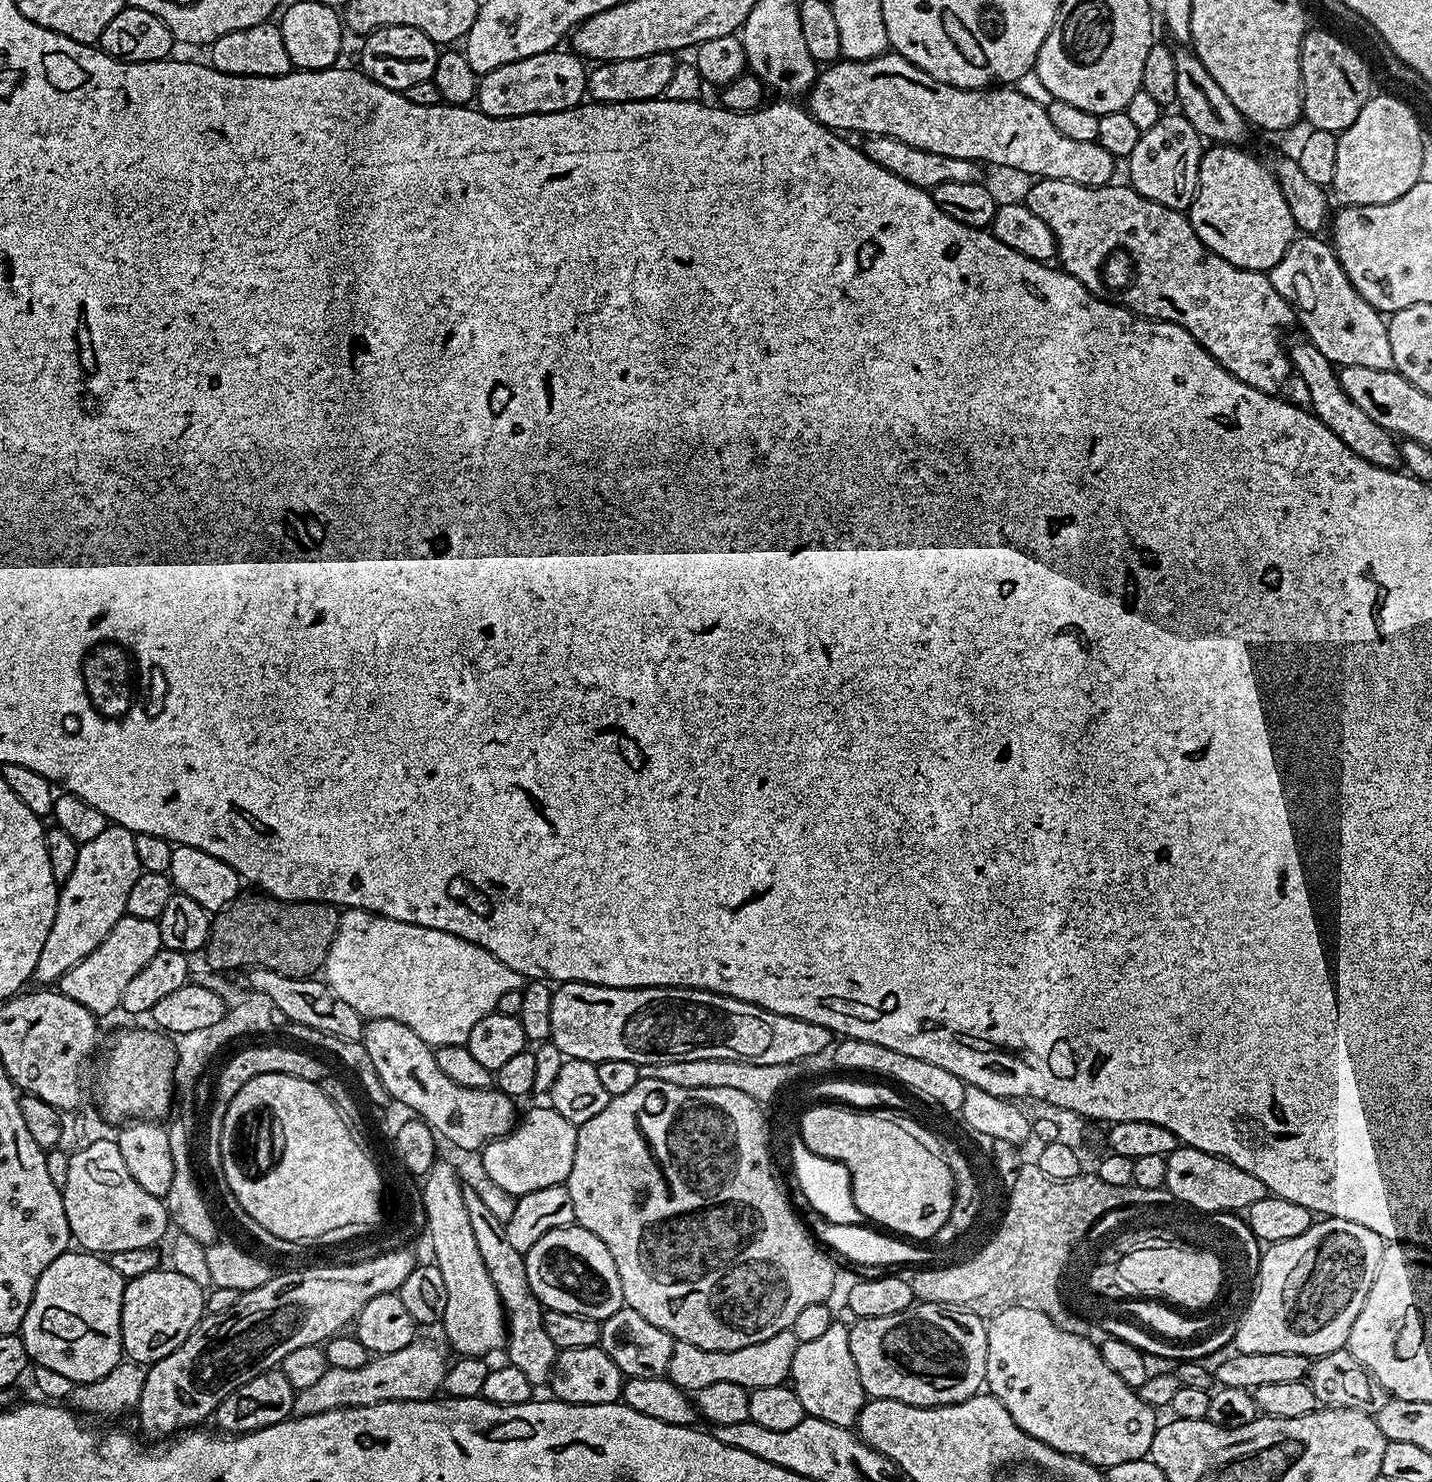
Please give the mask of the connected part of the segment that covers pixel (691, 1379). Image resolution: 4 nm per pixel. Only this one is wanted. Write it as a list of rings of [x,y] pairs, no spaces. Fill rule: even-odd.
[[[790,1330],[774,1334],[774,1338],[766,1338],[766,1342],[754,1342],[754,1346],[742,1346],[742,1350],[725,1352],[702,1350],[690,1342],[678,1340],[673,1343],[666,1376],[674,1382],[674,1386],[689,1394],[694,1394],[714,1382],[734,1382],[749,1390],[762,1386],[778,1386],[792,1375],[796,1345],[796,1339]]]

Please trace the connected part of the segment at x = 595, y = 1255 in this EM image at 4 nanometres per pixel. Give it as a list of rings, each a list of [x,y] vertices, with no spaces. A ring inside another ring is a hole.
[[[573,1226],[550,1230],[525,1255],[524,1265],[530,1286],[545,1309],[562,1310],[562,1314],[582,1314],[602,1321],[625,1307],[622,1282],[618,1282],[618,1266],[610,1258],[610,1250],[590,1230]]]

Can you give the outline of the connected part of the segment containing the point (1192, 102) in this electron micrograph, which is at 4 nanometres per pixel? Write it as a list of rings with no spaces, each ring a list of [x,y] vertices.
[[[1180,46],[1173,51],[1173,56],[1175,80],[1178,81],[1176,104],[1179,111],[1190,122],[1190,126],[1194,126],[1196,133],[1213,145],[1239,145],[1240,139],[1250,131],[1250,125],[1238,110],[1238,106],[1234,106],[1234,102],[1230,102],[1230,98],[1226,98],[1222,86],[1218,86],[1218,82],[1214,82],[1214,78],[1210,78],[1210,70],[1206,70],[1206,66],[1202,66],[1195,51]]]

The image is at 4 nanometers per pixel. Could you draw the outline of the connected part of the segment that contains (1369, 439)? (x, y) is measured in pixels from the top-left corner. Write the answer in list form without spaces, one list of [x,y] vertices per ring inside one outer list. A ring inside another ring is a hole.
[[[1297,334],[1287,341],[1286,351],[1289,365],[1293,368],[1295,375],[1297,372],[1308,390],[1310,396],[1308,404],[1313,415],[1337,434],[1338,438],[1342,438],[1342,442],[1346,442],[1346,446],[1350,446],[1350,450],[1354,450],[1358,458],[1366,458],[1366,462],[1379,468],[1399,469],[1402,461],[1397,437],[1386,431],[1384,427],[1378,426],[1372,418],[1367,417],[1358,406],[1355,406],[1354,402],[1350,402],[1349,396],[1340,386],[1339,375],[1334,365],[1312,344],[1311,340]]]

